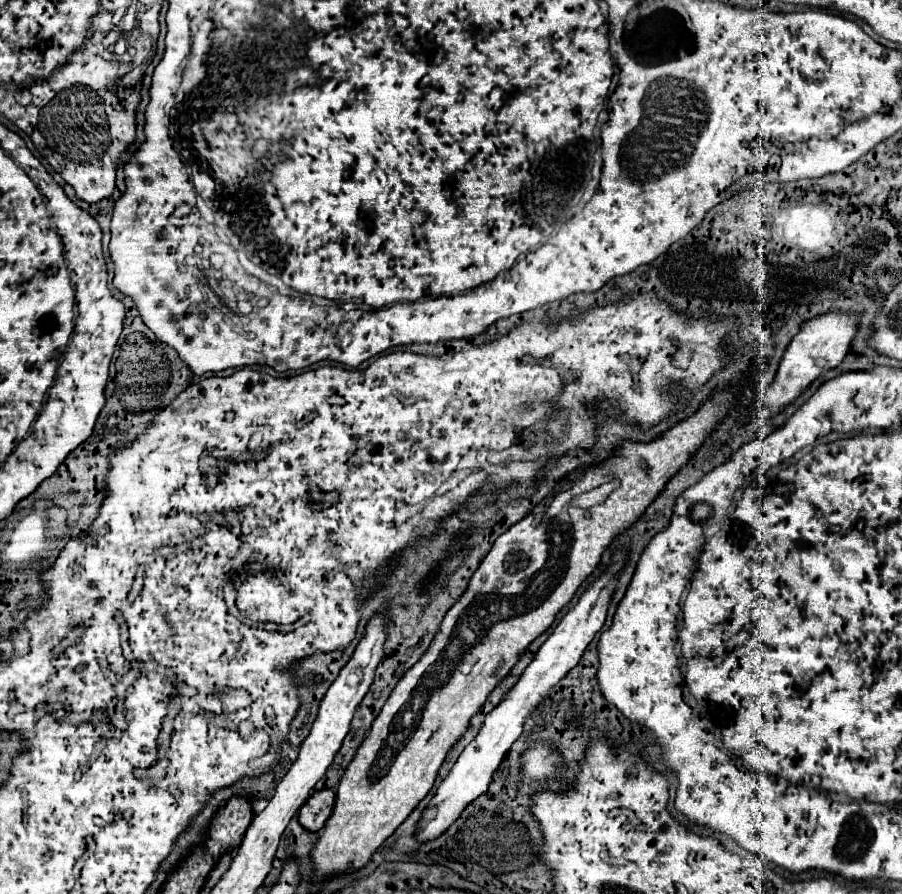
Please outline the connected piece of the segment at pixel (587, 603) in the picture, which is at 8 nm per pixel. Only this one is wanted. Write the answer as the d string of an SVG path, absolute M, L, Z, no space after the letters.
M620 550L618 554L614 554L612 566L606 570L606 574L600 576L582 594L578 604L560 620L560 624L554 628L550 638L540 646L540 650L536 652L534 660L522 672L520 680L506 692L506 696L500 700L500 704L492 712L486 714L486 720L480 726L476 738L464 748L464 752L456 760L456 764L450 770L450 774L438 786L436 796L426 806L426 810L424 810L424 814L422 814L420 822L418 822L418 830L416 830L416 836L418 836L420 842L438 838L460 816L460 812L474 798L478 798L480 794L486 792L486 788L488 788L488 784L492 780L492 774L496 772L498 764L504 760L504 756L510 750L512 742L522 734L524 722L530 716L530 712L534 712L534 708L544 702L548 692L580 662L586 646L592 642L594 634L604 626L606 610L608 610L608 604L610 604L610 596L614 592L608 582L622 568L624 562L626 562L626 550Z

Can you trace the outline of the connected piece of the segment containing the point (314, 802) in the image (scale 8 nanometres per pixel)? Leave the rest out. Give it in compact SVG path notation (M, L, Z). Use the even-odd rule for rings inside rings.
M314 792L310 800L300 808L300 824L312 832L318 832L330 818L332 806L334 800L322 800L322 796Z

